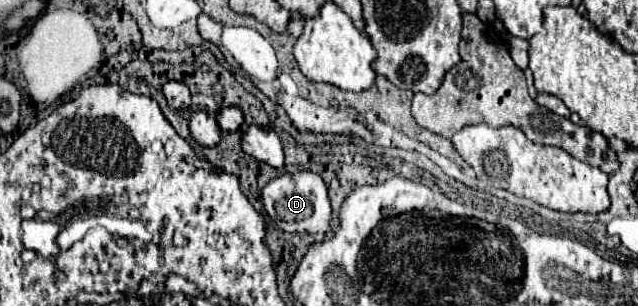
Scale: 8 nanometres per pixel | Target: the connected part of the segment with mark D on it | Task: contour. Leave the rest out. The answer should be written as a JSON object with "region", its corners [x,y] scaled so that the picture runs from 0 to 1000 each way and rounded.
{"region":[[[464,562],[464,569],[445,569],[439,582],[429,582],[411,614],[411,660],[423,719],[445,758],[458,758],[458,765],[517,758],[520,673],[514,647],[514,614],[508,588],[492,562]]]}

